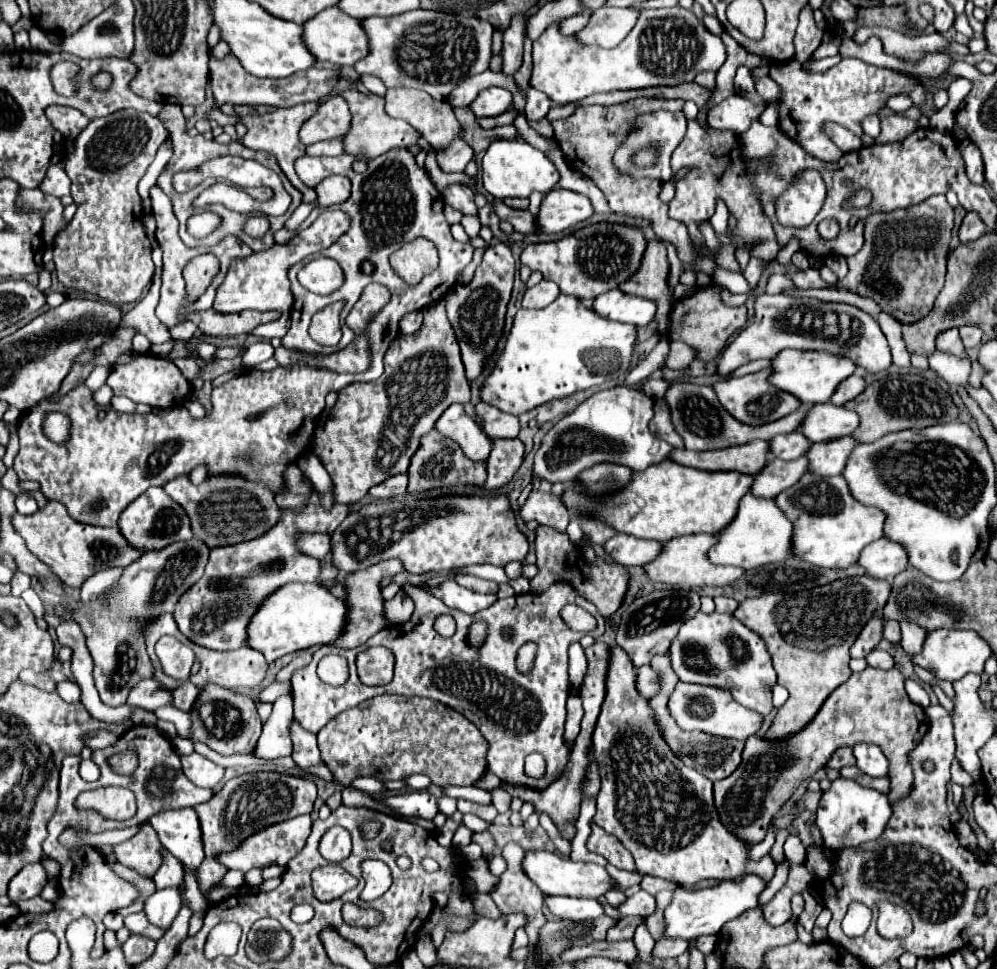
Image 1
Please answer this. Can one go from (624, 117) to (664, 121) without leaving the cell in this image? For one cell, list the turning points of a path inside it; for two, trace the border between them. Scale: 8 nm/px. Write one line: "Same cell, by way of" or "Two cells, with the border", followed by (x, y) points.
Two cells, with the border (614, 156), (616, 150), (627, 140), (629, 133), (632, 130), (636, 130), (635, 123), (638, 116), (657, 112), (658, 110), (682, 111)

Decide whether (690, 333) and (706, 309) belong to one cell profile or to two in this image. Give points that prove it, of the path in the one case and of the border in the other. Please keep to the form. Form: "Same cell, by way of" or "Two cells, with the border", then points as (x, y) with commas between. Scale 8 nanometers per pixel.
Same cell, by way of (703, 326)

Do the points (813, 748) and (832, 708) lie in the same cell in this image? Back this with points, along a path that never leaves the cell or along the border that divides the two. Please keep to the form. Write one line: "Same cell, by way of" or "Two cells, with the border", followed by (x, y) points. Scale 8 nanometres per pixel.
Same cell, by way of (807, 741)

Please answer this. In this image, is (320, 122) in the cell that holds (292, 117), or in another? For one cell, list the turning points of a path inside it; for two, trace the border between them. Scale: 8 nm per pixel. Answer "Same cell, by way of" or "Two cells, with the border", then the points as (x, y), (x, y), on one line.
Two cells, with the border (307, 147), (301, 141), (299, 133), (302, 124), (304, 124), (306, 120), (309, 120), (318, 111), (318, 108), (321, 106), (321, 101)

